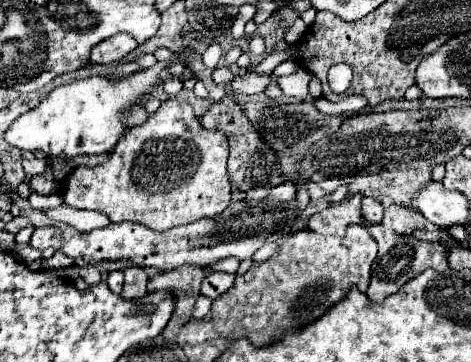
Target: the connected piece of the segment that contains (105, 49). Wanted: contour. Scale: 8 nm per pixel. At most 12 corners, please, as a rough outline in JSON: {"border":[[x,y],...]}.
{"border":[[128,33],[104,39],[92,49],[90,63],[118,63],[136,47]]}

